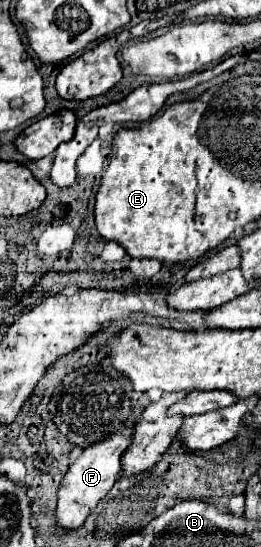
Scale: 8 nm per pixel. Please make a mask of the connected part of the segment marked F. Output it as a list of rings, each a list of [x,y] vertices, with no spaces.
[[[117,432],[111,438],[85,448],[83,454],[77,458],[77,462],[69,466],[69,470],[59,486],[59,492],[57,492],[57,512],[55,512],[57,528],[79,530],[85,524],[91,510],[101,502],[101,498],[113,488],[115,480],[119,478],[121,454],[127,450],[129,444],[131,444],[131,438]]]

